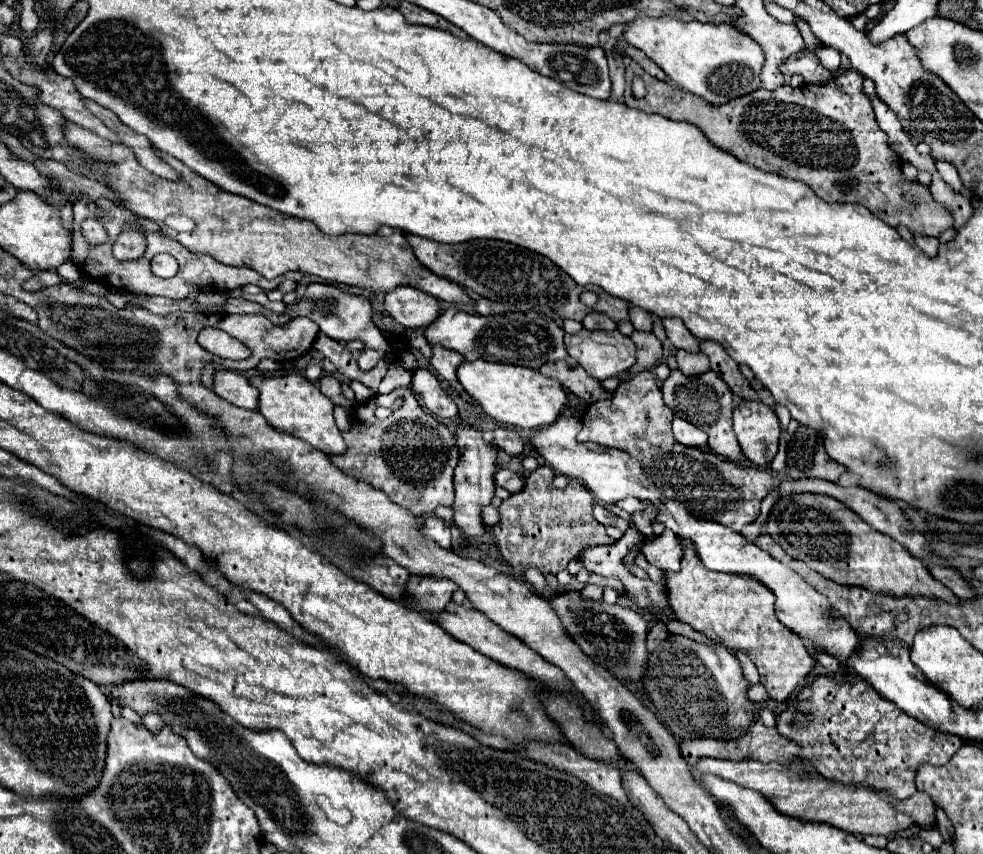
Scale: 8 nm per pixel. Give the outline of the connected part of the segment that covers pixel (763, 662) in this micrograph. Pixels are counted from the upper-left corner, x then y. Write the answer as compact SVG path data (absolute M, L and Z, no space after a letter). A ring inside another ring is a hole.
M681 540L681 546L685 548L681 570L665 572L669 608L673 608L673 616L705 634L709 640L721 642L731 650L745 652L757 666L767 694L779 702L787 700L791 692L805 682L815 660L803 640L775 618L773 592L751 576L733 576L703 568L701 560L697 560L697 552L693 552L693 544L689 544L689 540Z

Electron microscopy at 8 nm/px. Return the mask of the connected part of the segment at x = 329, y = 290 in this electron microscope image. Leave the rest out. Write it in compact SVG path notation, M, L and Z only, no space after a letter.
M319 282L309 284L305 288L303 298L295 306L291 306L287 314L289 316L307 316L307 318L311 318L313 322L317 322L319 330L323 334L327 334L329 338L333 338L333 340L343 340L343 342L361 340L365 344L365 350L367 348L377 350L383 360L387 360L387 356L391 352L391 348L385 342L381 330L373 324L371 300L365 298L365 296L349 294L349 292L345 292L345 290L341 290L341 288L333 286L333 284L319 284Z

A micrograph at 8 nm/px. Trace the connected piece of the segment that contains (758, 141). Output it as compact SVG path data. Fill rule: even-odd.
M631 62L625 68L625 104L629 108L637 108L643 112L661 114L671 120L683 120L693 126L697 126L713 146L733 154L737 160L755 166L763 172L775 172L783 178L793 178L803 184L807 184L819 198L825 202L853 202L869 208L877 218L887 222L889 226L897 228L899 224L907 226L911 234L925 234L925 236L939 236L943 230L953 226L951 214L937 204L929 188L921 186L919 182L909 182L901 176L901 160L899 156L889 148L887 134L879 128L871 102L863 92L863 76L855 70L849 70L841 76L835 76L827 84L803 84L799 88L781 86L777 90L765 90L759 88L747 96L733 98L727 104L713 106L707 104L703 98L693 96L685 90L679 90L667 82L661 82L653 76L649 76L637 62ZM633 76L641 76L647 94L643 98L635 98L631 94L631 80Z

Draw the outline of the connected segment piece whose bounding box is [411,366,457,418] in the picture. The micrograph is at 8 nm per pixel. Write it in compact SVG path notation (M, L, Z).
M417 366L413 372L411 387L418 392L423 400L423 406L439 416L439 418L451 418L457 414L457 404L443 392L439 380L427 368Z

